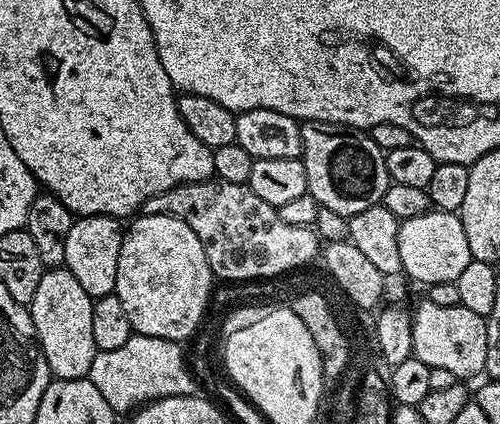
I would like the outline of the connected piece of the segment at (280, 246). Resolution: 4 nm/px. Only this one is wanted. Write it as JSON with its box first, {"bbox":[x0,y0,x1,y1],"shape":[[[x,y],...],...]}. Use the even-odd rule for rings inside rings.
{"bbox":[143,177,322,284],"shape":[[[215,177],[204,182],[187,182],[181,186],[170,188],[161,194],[144,199],[143,213],[174,216],[174,220],[182,220],[182,224],[190,224],[194,236],[202,240],[202,252],[206,252],[206,260],[210,264],[213,275],[217,279],[225,278],[228,284],[259,283],[264,278],[276,278],[279,274],[288,274],[307,262],[317,261],[322,250],[322,242],[311,226],[286,224],[279,216],[277,207],[266,204],[246,184],[230,184],[221,182]]]}

